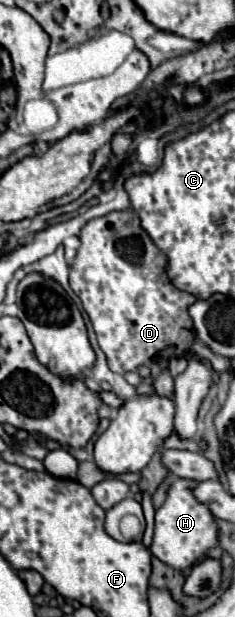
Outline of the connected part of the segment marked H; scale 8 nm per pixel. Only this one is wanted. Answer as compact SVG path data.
M177 478L167 490L163 506L155 512L155 534L149 552L151 556L175 570L189 570L197 558L201 558L207 550L219 544L217 518L213 516L209 506L201 504L193 494L197 484L197 480Z

